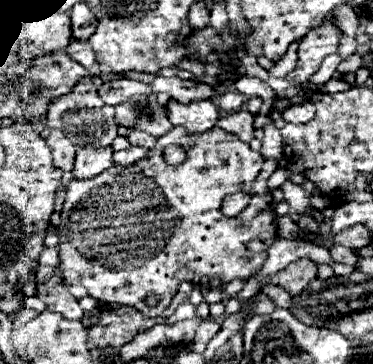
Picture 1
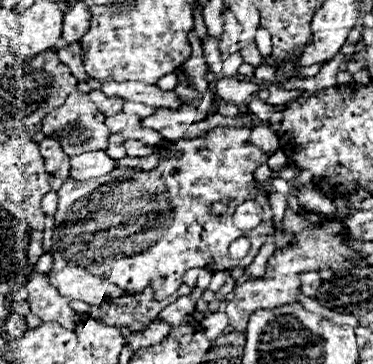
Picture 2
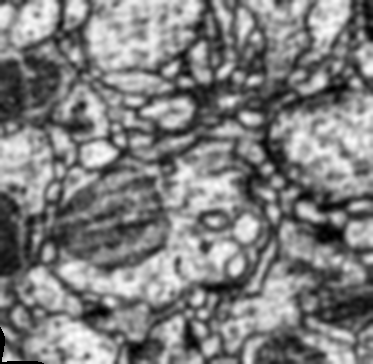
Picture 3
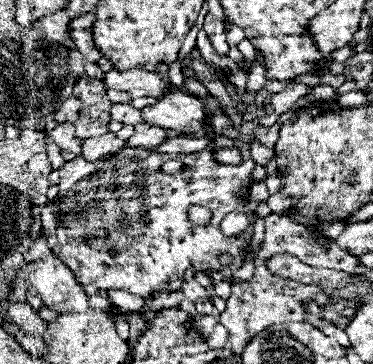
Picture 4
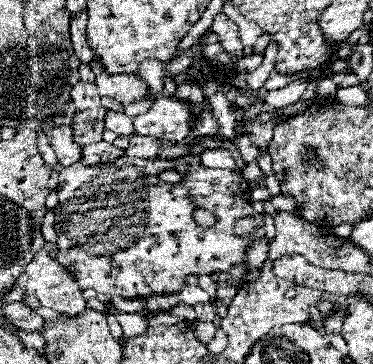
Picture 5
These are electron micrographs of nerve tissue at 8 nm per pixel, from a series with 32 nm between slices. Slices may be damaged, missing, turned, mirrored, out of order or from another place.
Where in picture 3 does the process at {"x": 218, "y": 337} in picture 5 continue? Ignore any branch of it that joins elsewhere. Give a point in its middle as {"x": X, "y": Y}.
{"x": 208, "y": 348}

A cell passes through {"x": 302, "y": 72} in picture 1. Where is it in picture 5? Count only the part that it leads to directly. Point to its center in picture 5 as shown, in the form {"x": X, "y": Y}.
{"x": 345, "y": 17}

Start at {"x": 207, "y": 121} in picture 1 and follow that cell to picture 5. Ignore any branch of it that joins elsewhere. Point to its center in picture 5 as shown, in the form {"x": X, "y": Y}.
{"x": 170, "y": 122}

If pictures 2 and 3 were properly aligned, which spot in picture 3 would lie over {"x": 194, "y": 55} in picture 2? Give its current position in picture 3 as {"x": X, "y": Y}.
{"x": 201, "y": 42}

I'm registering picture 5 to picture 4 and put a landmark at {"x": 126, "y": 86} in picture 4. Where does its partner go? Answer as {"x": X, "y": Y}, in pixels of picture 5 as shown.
{"x": 117, "y": 92}

